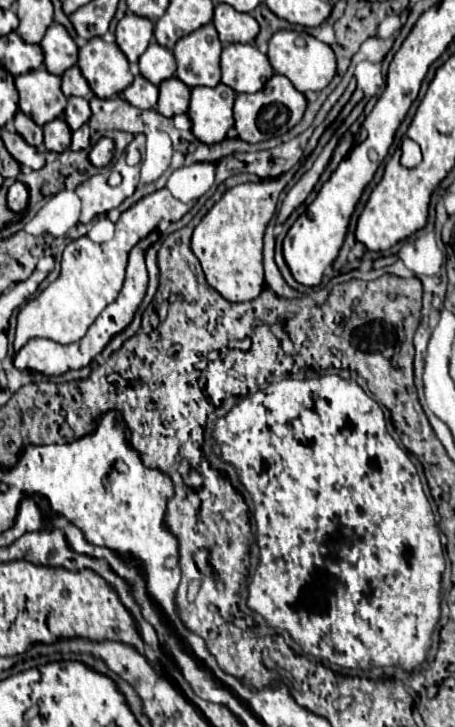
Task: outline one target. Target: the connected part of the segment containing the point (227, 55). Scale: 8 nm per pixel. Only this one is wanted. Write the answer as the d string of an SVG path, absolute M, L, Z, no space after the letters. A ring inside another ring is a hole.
M228 44L222 50L222 82L234 92L258 92L274 76L272 64L252 44Z

